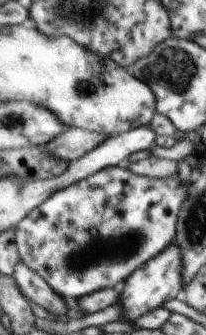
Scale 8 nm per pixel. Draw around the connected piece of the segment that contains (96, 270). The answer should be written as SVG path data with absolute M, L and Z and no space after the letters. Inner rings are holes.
M109 166L93 175L90 175L87 179L78 181L73 185L70 185L67 189L62 189L50 197L41 207L38 207L28 215L16 228L16 238L20 252L22 255L22 261L25 262L31 269L34 269L39 275L42 275L55 291L58 291L61 295L67 297L76 297L77 299L90 296L92 293L104 290L107 288L117 288L123 286L139 268L149 263L154 257L157 257L160 253L166 251L171 244L175 243L178 237L178 225L180 215L189 197L188 186L183 185L178 176L175 178L152 178L149 176L142 176L135 173L133 170L119 166Z

